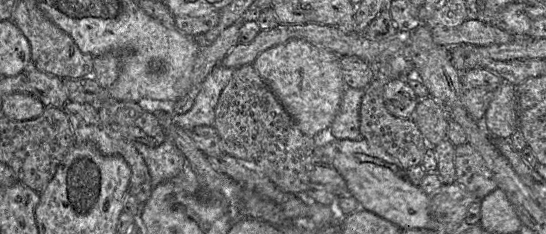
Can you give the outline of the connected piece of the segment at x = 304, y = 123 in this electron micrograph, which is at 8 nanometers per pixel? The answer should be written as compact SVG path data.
M291 39L265 50L252 65L297 127L314 137L332 125L340 109L345 90L341 57L306 40Z

